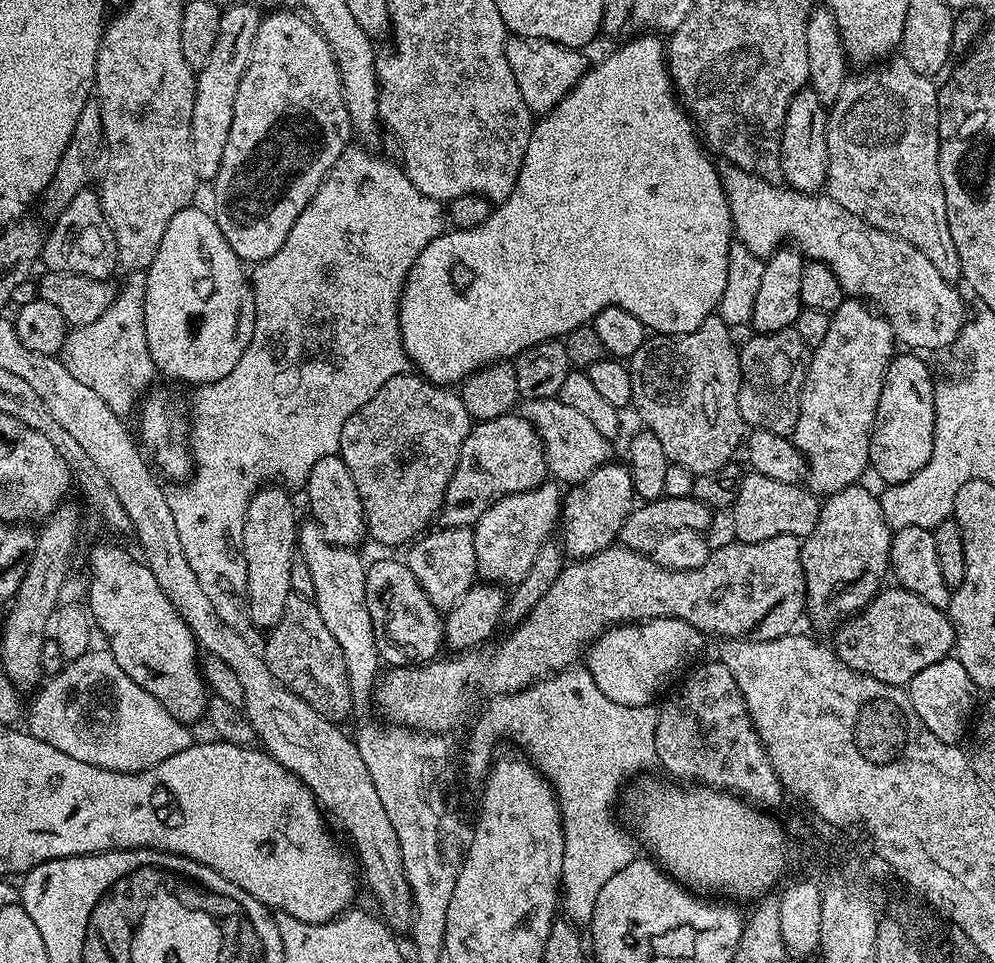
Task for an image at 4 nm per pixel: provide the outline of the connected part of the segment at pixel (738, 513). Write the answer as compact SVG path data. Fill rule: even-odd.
M749 471L730 509L733 537L741 544L753 544L779 536L809 536L820 517L820 506L821 501L807 487L774 482L774 478Z

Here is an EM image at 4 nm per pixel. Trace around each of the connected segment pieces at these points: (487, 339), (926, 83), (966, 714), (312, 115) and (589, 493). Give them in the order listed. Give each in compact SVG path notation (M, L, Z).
M640 34L637 40L632 40L629 44L621 46L617 52L612 52L605 58L604 64L600 64L597 68L589 67L584 73L584 77L578 81L575 88L570 94L566 94L566 98L562 98L562 102L558 102L558 106L554 106L554 110L543 113L532 125L532 137L526 146L526 154L522 162L522 170L518 174L518 182L514 186L514 190L509 194L507 200L499 205L500 208L493 211L482 226L474 226L474 230L446 230L438 238L434 238L434 242L430 242L430 246L426 246L426 250L422 250L422 254L418 254L418 258L414 262L414 266L408 271L408 279L404 281L404 290L400 294L400 335L404 338L404 352L408 355L409 361L414 365L415 371L424 379L432 384L441 386L456 386L480 368L484 368L487 364L495 364L497 362L508 362L513 358L525 352L530 346L541 344L543 340L554 340L563 338L570 330L580 328L583 324L589 323L602 310L607 308L621 308L622 310L630 310L630 314L634 314L634 318L638 318L644 323L645 328L656 334L666 336L681 336L687 332L693 332L699 324L709 314L715 313L720 306L722 298L722 290L726 290L726 262L728 261L728 248L734 243L734 233L732 230L732 215L730 214L730 206L728 199L724 193L724 187L720 181L720 174L717 165L712 165L712 160L708 156L704 156L704 152L700 149L701 141L698 139L697 133L694 131L693 121L687 112L684 111L672 86L672 77L668 75L668 61L666 59L666 44L659 35L656 34Z
M892 58L879 66L869 67L867 70L860 70L860 73L849 75L848 81L842 86L842 94L838 94L835 103L830 106L828 113L828 129L826 130L826 146L828 147L828 182L826 195L838 202L838 206L846 206L850 214L858 214L867 224L888 232L891 236L902 238L910 242L930 262L934 262L934 270L942 274L949 282L956 282L961 279L960 263L958 262L958 249L954 247L954 238L950 238L950 226L946 218L946 194L942 190L942 178L940 177L940 111L938 110L938 88L929 77L918 74L910 62L902 58Z
M949 658L942 662L934 662L934 666L926 666L926 670L914 674L914 678L906 686L906 691L918 718L924 723L926 730L934 734L934 738L942 738L942 742L947 744L961 743L964 731L965 736L969 731L978 695L976 683L972 681L970 674L966 674L962 662Z
M296 10L283 11L269 16L267 13L260 21L258 34L254 34L254 50L250 50L248 65L238 86L238 98L234 98L234 122L230 122L222 166L214 181L218 230L222 230L236 257L252 266L282 250L290 226L298 222L298 214L306 210L328 171L349 147L351 140L348 139L354 136L342 98L338 66L326 38L322 38L307 16Z
M609 462L594 474L590 474L580 484L567 489L562 500L558 536L562 547L572 560L585 560L617 543L628 513L634 507L632 476L623 463Z

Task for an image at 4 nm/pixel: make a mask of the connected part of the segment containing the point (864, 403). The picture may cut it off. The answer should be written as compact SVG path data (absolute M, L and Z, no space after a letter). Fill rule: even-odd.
M846 298L838 310L831 313L830 330L826 342L811 353L808 373L800 395L800 413L791 441L808 465L806 484L817 497L827 498L846 490L861 479L860 475L869 471L868 447L872 437L874 414L878 410L878 398L882 394L882 382L894 355L892 326L877 314L867 303L856 298Z

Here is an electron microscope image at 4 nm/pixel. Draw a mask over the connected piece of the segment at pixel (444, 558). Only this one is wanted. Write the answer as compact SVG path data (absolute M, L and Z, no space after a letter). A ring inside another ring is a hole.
M442 526L438 530L438 532L429 531L427 534L421 535L407 549L409 552L408 556L406 555L406 563L414 574L414 578L418 578L418 586L422 586L426 598L435 606L437 612L444 614L459 602L462 594L466 594L466 590L470 590L478 573L472 528Z

